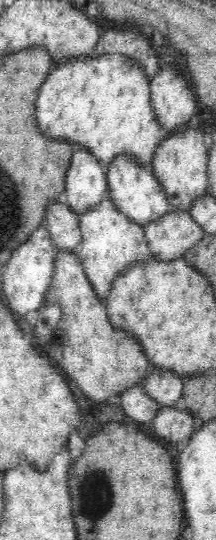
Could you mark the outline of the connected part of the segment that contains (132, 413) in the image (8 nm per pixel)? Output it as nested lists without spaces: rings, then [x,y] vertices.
[[[134,386],[120,396],[120,405],[125,410],[127,418],[132,422],[149,426],[158,413],[159,405],[143,391],[142,386]]]

